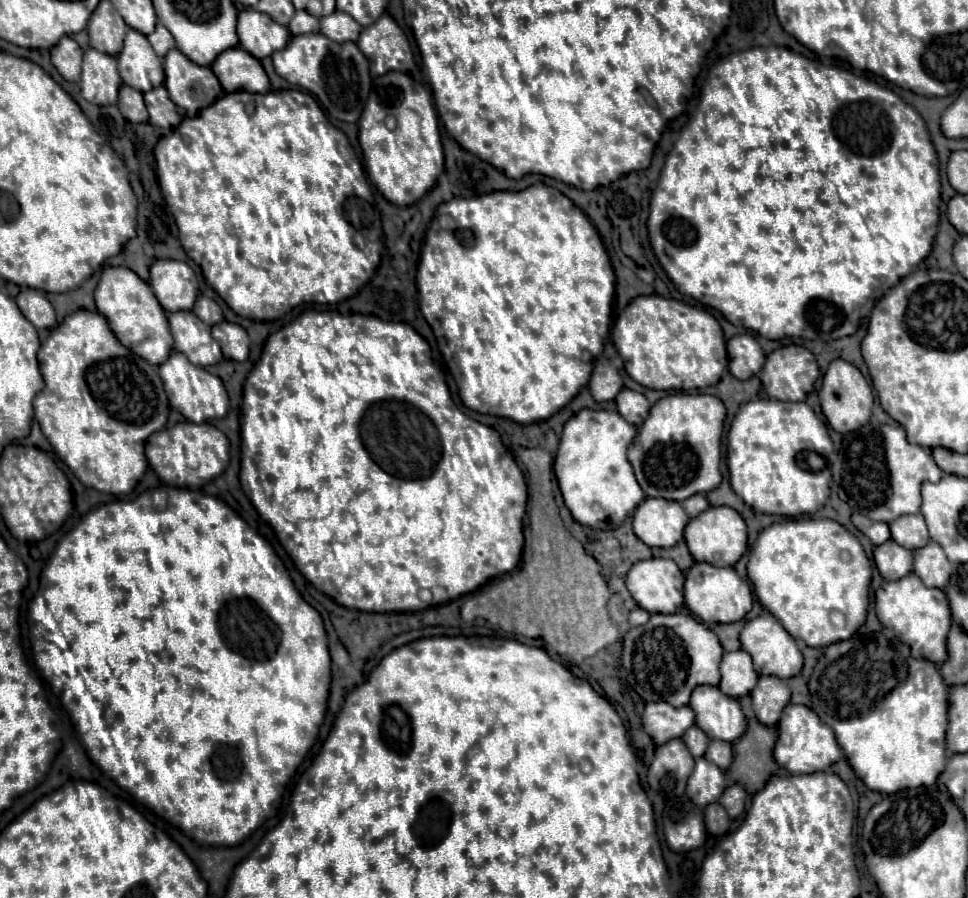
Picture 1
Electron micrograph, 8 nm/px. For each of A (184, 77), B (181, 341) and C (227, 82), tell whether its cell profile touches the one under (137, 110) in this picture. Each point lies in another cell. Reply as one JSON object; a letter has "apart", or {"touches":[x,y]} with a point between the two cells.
{"A":"apart","B":"apart","C":"apart"}

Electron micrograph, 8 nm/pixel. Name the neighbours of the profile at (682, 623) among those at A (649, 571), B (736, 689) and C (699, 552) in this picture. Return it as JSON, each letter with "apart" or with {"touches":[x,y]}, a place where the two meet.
{"A":{"touches":[665,613]},"B":{"touches":[719,669]},"C":"apart"}

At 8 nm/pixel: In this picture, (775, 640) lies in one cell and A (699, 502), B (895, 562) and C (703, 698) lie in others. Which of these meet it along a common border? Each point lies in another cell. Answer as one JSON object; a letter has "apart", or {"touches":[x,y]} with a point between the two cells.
{"A":"apart","B":"apart","C":"apart"}

